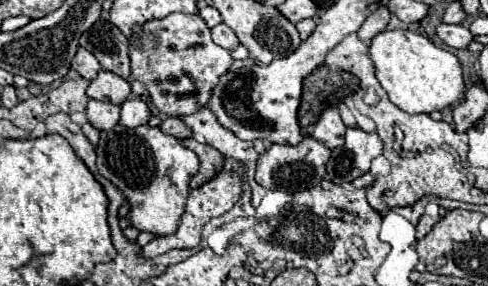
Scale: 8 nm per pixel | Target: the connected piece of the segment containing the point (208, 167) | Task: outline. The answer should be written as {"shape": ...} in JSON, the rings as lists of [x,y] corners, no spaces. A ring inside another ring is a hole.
{"shape":[[[183,139],[181,141],[185,147],[189,147],[191,151],[195,151],[197,159],[199,159],[199,171],[197,175],[191,177],[191,187],[201,187],[205,181],[209,181],[217,171],[221,171],[223,167],[223,161],[225,157],[213,149],[211,145],[203,145],[203,143],[197,143],[195,139]]]}

